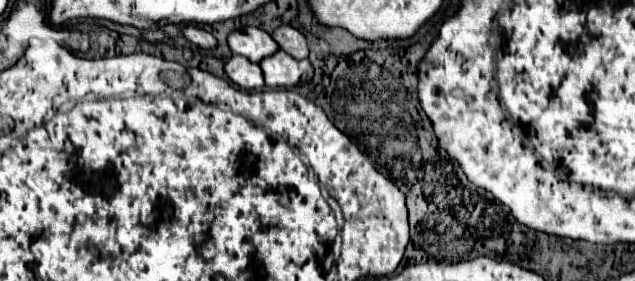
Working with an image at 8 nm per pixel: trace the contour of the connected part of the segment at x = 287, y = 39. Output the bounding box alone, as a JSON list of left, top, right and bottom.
[271,25,309,59]

